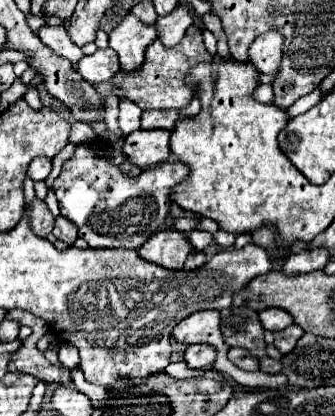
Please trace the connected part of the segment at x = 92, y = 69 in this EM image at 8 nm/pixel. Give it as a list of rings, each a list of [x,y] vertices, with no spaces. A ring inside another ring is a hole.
[[[98,49],[94,55],[88,55],[88,57],[82,57],[78,61],[78,67],[76,71],[90,83],[100,83],[100,81],[108,81],[112,79],[118,71],[120,71],[120,65],[118,65],[118,57],[116,57],[116,51],[114,49]]]

